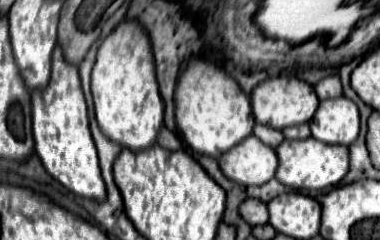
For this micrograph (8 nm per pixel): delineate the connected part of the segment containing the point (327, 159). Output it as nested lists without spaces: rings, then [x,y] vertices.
[[[315,137],[307,139],[285,139],[277,149],[279,167],[275,173],[275,179],[291,189],[303,189],[303,191],[319,191],[337,185],[345,173],[349,171],[349,149],[339,145],[327,145],[317,141]]]

